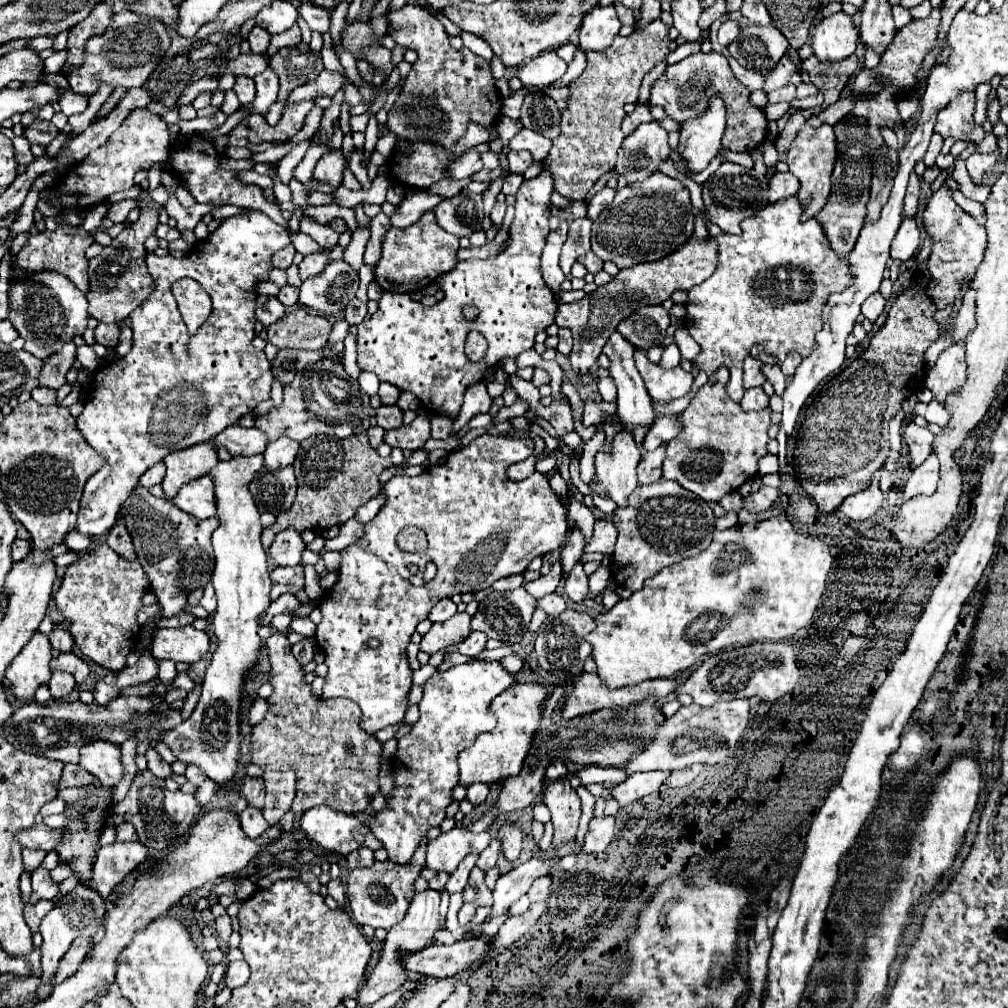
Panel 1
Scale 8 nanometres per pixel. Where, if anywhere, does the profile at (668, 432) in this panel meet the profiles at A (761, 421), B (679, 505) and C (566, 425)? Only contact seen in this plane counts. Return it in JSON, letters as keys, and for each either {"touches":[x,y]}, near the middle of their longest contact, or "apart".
{"A":{"touches":[679,429]},"B":"apart","C":"apart"}

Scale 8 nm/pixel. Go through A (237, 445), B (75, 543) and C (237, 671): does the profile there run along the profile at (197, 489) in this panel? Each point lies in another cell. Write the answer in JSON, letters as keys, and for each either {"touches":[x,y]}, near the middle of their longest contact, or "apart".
{"A":"apart","B":"apart","C":{"touches":[214,493]}}

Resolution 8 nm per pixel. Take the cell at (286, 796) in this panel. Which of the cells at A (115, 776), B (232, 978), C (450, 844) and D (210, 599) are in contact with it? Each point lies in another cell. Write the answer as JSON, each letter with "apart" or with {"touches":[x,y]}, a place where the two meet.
{"A":"apart","B":"apart","C":"apart","D":"apart"}

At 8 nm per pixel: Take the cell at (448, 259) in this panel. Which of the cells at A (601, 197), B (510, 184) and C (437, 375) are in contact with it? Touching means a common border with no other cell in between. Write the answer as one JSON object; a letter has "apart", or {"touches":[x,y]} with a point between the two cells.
{"A":"apart","B":"apart","C":{"touches":[446,272]}}

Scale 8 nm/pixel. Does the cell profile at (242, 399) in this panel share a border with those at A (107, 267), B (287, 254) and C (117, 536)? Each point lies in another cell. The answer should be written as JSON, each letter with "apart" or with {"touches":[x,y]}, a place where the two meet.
{"A":{"touches":[154,281]},"B":{"touches":[277,251]},"C":{"touches":[109,530]}}

